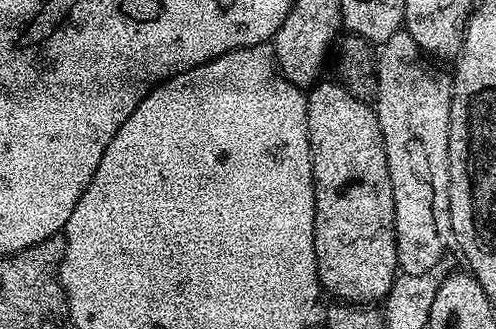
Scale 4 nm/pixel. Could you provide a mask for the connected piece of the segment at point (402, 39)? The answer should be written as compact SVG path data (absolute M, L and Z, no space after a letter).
M406 28L398 29L393 35L389 35L389 39L381 42L377 49L375 59L377 63L377 75L379 76L379 90L373 102L373 108L379 126L381 127L381 135L385 143L385 155L387 156L387 166L389 167L389 179L393 187L393 203L395 204L395 238L397 239L397 259L399 260L399 268L403 273L409 275L421 275L434 270L442 259L443 252L447 249L447 244L452 244L451 236L451 212L449 211L449 159L451 152L449 151L449 127L451 126L451 82L453 80L450 72L442 73L439 69L434 69L430 65L432 62L428 60L422 49L417 47L417 43L413 39L413 35L407 33Z

